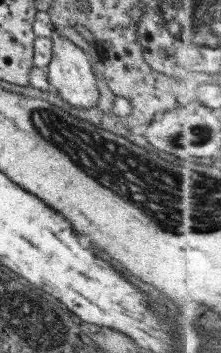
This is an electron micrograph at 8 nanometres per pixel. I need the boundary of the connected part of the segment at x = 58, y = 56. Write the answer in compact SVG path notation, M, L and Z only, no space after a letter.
M58 31L52 33L52 59L46 67L47 78L50 85L56 89L57 100L55 102L73 106L73 108L87 108L96 106L98 102L99 88L95 81L95 75L91 69L91 64L87 59L86 51L79 48L74 42L59 34Z

